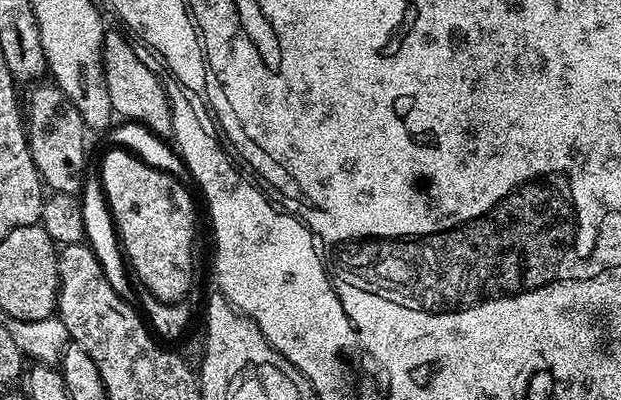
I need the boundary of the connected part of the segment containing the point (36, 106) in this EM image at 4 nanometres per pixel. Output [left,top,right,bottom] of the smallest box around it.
[25,83,87,195]

